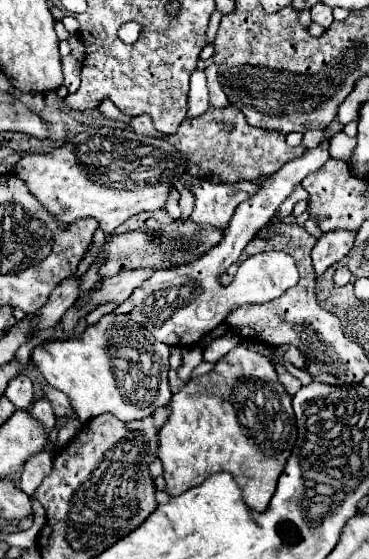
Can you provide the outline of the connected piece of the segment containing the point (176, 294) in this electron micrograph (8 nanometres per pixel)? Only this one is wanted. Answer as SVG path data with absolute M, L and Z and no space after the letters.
M328 127L324 129L324 133L328 135L328 139L324 139L316 149L308 149L304 155L296 157L294 161L288 161L288 165L282 165L276 173L268 175L264 179L264 183L260 185L260 189L236 207L236 211L228 223L224 241L220 245L190 265L156 271L148 281L144 281L138 289L134 289L132 299L136 301L136 307L130 311L130 317L134 317L158 341L162 341L166 345L192 345L192 343L198 343L214 327L218 327L235 307L248 305L248 303L274 301L286 289L294 287L298 283L300 275L296 269L296 261L284 251L268 251L268 253L258 253L258 255L248 257L240 265L234 281L227 287L220 285L216 281L216 277L223 273L225 265L228 269L228 265L238 261L242 249L274 217L278 205L290 197L294 187L300 185L308 173L314 173L328 161L328 157L330 157L328 147L330 147L332 133L328 131Z

